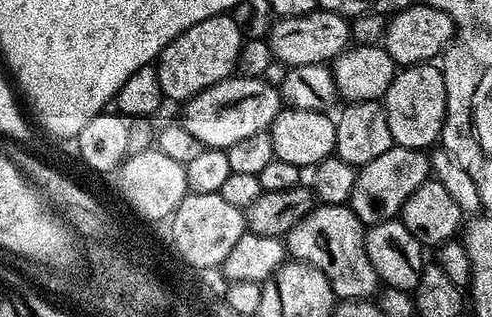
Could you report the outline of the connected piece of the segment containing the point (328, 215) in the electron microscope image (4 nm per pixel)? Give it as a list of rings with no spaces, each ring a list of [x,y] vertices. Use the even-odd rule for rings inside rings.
[[[313,205],[305,218],[298,220],[286,236],[286,250],[297,262],[308,262],[326,280],[330,280],[333,295],[341,298],[371,299],[378,290],[378,277],[364,247],[366,227],[347,206]]]

